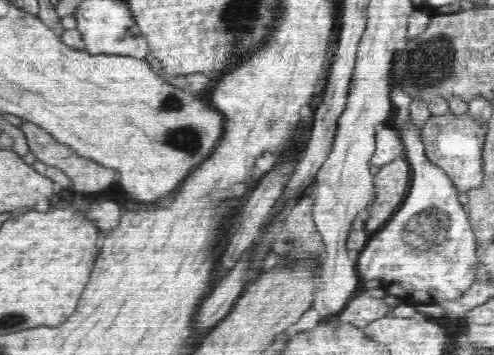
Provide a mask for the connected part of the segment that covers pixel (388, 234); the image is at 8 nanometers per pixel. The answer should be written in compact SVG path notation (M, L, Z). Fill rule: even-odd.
M409 120L402 127L401 140L411 168L408 196L391 219L371 234L364 250L354 256L355 270L360 281L380 280L380 287L388 294L399 296L407 305L458 300L476 282L478 273L472 225L462 203L458 202L458 191L452 180L437 164L428 161L422 130Z

